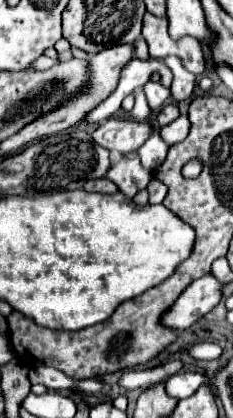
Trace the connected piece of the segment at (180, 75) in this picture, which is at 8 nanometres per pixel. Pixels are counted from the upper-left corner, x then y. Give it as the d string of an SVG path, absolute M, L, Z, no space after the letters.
M167 56L165 64L169 66L169 70L173 72L173 86L171 86L171 96L175 100L185 100L191 96L193 88L195 88L195 74L191 74L189 70L185 70L181 58L177 56Z

